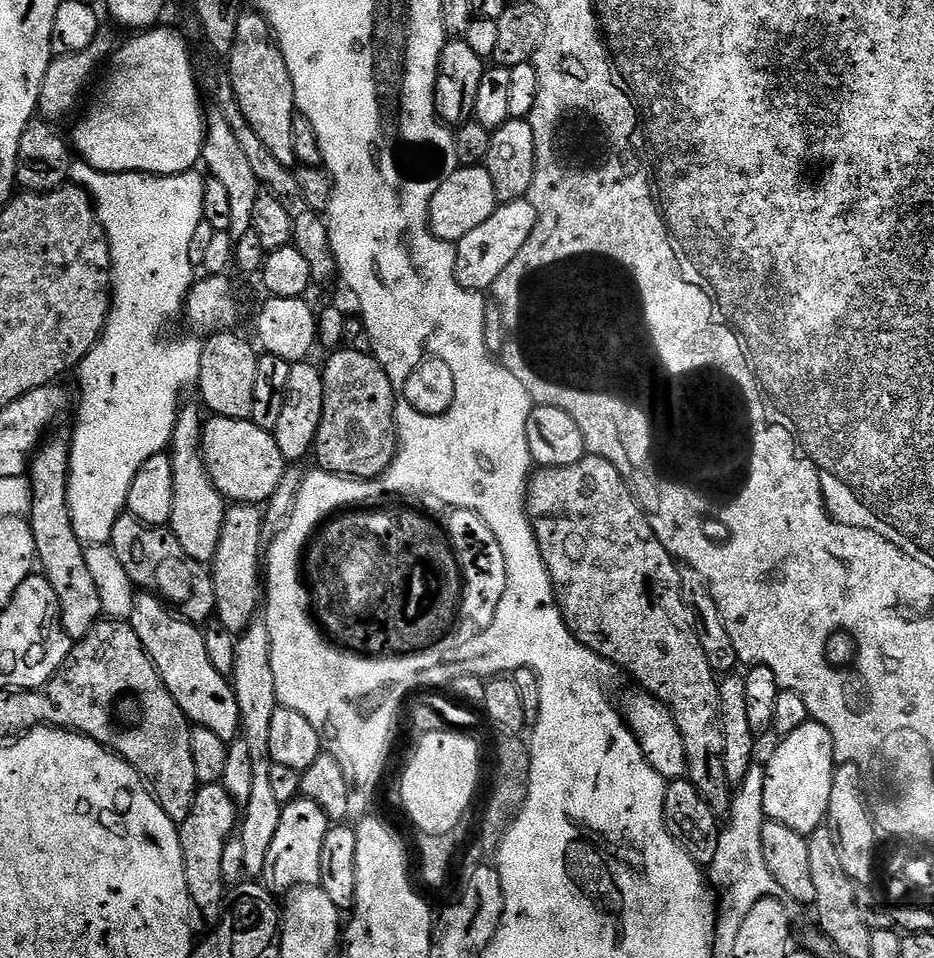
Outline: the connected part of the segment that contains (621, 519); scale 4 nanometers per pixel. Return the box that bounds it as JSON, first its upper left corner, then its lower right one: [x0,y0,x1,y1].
[528,454,734,818]

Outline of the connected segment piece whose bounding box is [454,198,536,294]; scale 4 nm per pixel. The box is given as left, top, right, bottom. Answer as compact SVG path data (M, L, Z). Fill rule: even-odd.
M527 198L497 206L494 214L482 222L482 226L470 230L466 238L456 241L456 281L471 292L484 294L487 293L487 288L488 291L495 289L498 274L502 274L502 270L514 262L522 246L526 246L530 234L534 234L535 221L536 211Z

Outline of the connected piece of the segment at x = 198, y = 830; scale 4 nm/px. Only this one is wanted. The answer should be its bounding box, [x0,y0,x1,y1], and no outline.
[178,783,238,922]

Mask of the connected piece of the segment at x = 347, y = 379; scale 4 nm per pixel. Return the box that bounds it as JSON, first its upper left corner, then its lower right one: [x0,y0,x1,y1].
[314,346,398,480]

